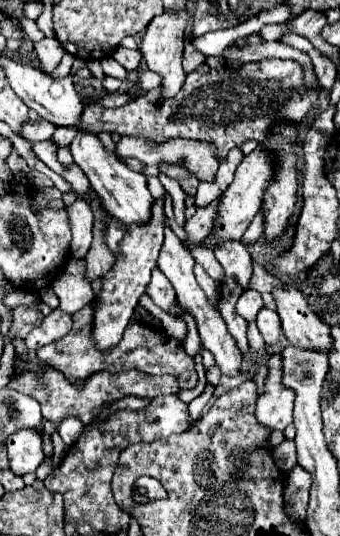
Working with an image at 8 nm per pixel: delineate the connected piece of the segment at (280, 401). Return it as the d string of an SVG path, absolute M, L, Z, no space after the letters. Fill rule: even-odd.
M278 355L270 357L270 375L266 379L266 393L256 403L256 419L268 429L286 429L292 423L294 393L282 389L278 381Z

